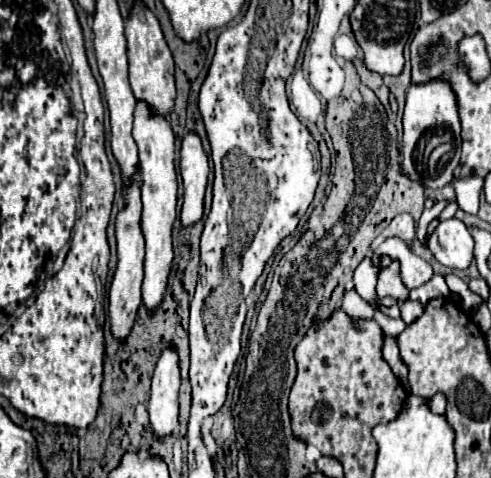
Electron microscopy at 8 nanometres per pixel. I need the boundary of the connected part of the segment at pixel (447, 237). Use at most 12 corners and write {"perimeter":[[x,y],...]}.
{"perimeter":[[460,219],[440,221],[428,241],[446,267],[468,269],[474,239]]}

